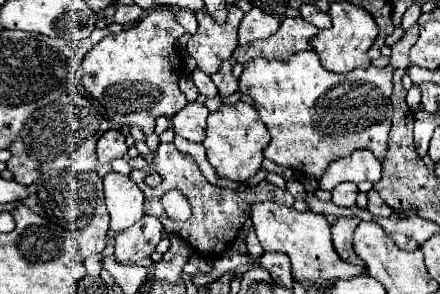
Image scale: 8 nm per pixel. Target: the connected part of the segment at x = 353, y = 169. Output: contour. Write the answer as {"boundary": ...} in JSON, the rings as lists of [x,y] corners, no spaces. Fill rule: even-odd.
{"boundary":[[[354,150],[350,156],[332,162],[324,176],[320,178],[322,190],[332,190],[340,182],[378,182],[382,172],[382,162],[370,150]]]}

